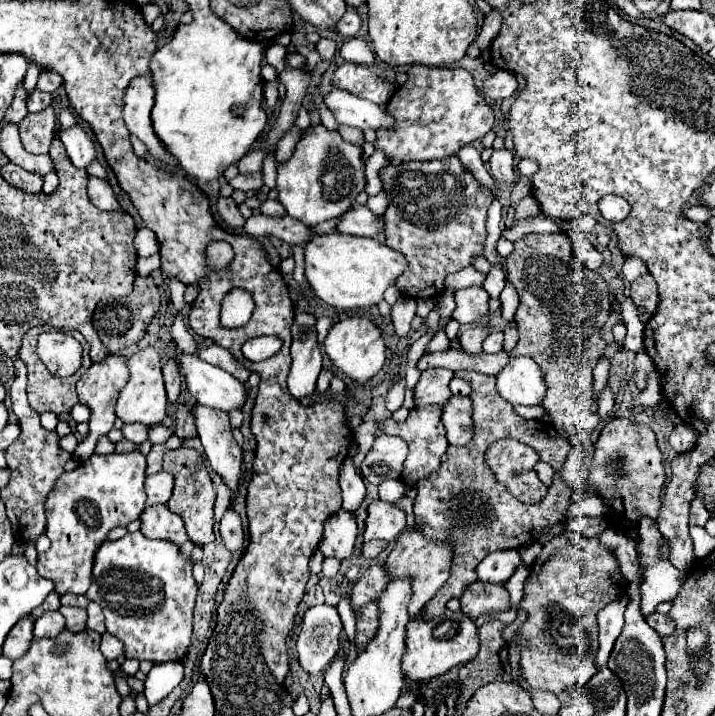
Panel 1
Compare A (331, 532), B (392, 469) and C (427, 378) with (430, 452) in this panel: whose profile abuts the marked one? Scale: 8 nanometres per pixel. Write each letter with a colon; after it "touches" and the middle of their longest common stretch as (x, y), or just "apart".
A: apart
B: touches (407, 448)
C: touches (427, 405)

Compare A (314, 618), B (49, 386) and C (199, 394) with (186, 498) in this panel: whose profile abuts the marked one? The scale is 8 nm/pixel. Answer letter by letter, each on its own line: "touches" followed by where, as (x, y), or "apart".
A: apart
B: apart
C: apart

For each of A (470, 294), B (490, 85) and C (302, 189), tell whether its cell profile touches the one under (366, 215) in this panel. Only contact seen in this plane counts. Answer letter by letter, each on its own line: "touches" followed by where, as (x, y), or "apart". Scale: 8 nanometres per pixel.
A: apart
B: apart
C: touches (348, 210)

